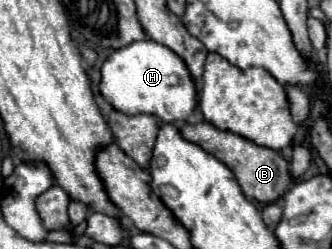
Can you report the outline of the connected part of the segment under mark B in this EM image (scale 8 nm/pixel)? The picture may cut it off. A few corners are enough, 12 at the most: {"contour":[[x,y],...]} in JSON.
{"contour":[[209,123],[181,135],[233,171],[247,199],[275,203],[293,183],[279,151]]}

